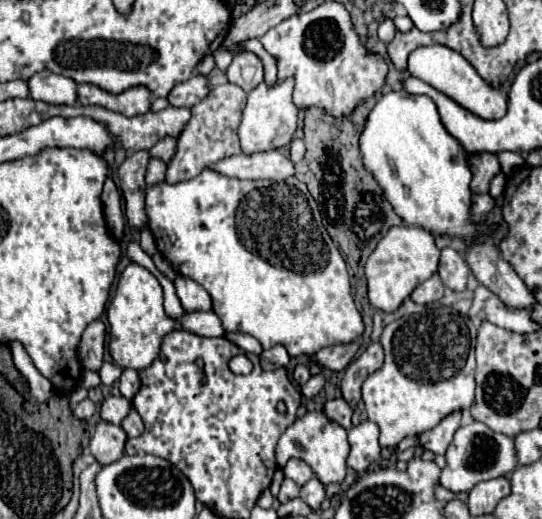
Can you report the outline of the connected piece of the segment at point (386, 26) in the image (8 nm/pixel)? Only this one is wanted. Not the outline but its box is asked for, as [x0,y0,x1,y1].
[378,19,396,43]

